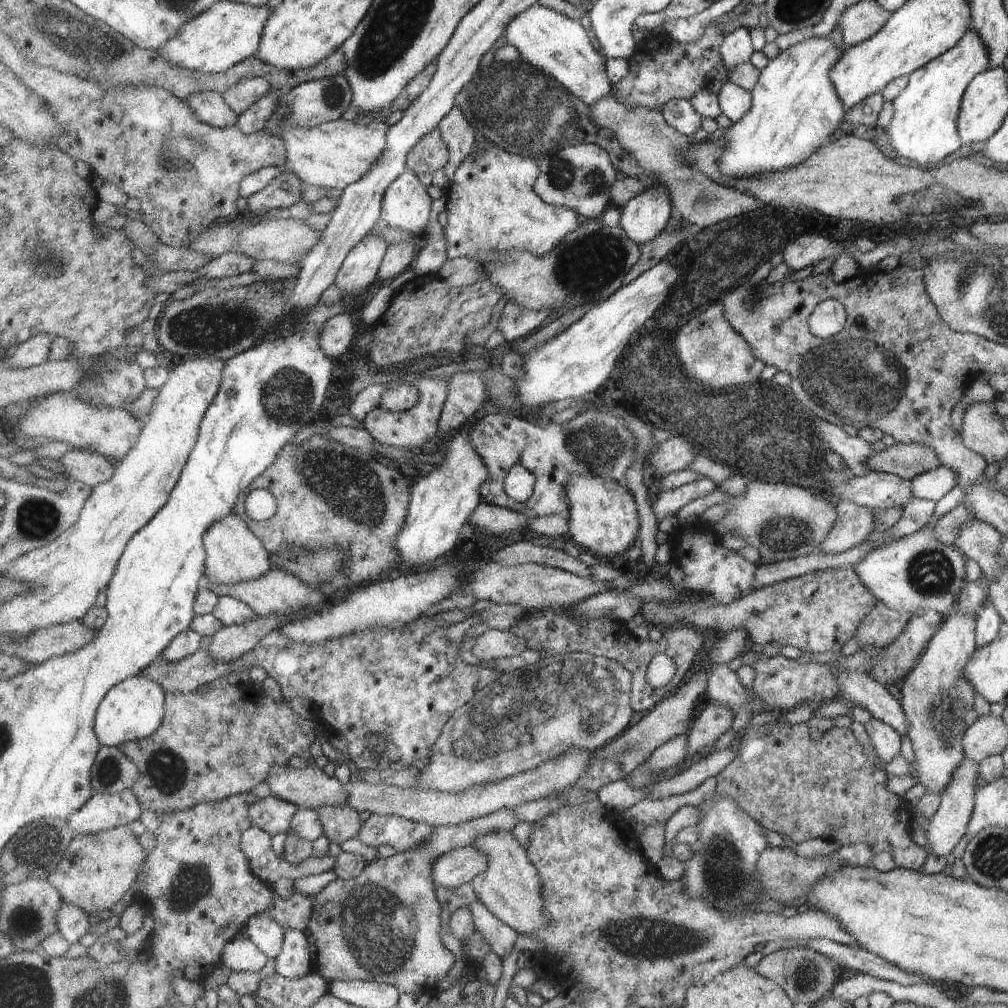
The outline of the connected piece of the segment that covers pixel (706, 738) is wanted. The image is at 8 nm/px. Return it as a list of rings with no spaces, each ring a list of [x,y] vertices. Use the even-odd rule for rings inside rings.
[[[720,703],[710,704],[694,721],[689,734],[690,755],[710,748],[714,741],[731,729],[735,712]]]

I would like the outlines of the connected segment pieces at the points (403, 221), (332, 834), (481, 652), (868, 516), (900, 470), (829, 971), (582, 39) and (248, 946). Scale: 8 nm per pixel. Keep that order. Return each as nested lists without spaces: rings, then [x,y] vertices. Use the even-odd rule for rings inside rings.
[[[409,170],[388,189],[384,199],[384,222],[414,233],[424,240],[430,226],[434,199],[418,174]]]
[[[349,804],[342,807],[321,807],[318,812],[323,816],[327,838],[341,847],[352,839],[358,839],[365,825],[360,811]]]
[[[490,629],[484,636],[477,639],[472,652],[482,661],[507,659],[524,654],[529,648],[527,640],[514,631]]]
[[[852,501],[836,503],[837,517],[828,536],[820,543],[823,553],[838,554],[859,545],[872,534],[873,512],[868,507],[860,506]]]
[[[894,443],[867,461],[871,470],[890,473],[911,481],[942,466],[935,450],[924,443]]]
[[[790,948],[780,949],[764,955],[755,966],[755,970],[762,976],[772,979],[792,999],[793,1004],[806,1002],[814,1006],[819,1000],[830,995],[836,984],[836,970],[839,964],[831,958],[812,949]]]
[[[533,6],[515,18],[505,34],[508,44],[518,48],[521,58],[557,78],[591,107],[610,97],[615,84],[608,74],[607,57],[600,54],[580,20],[544,6]]]
[[[244,933],[226,945],[223,960],[232,970],[261,973],[271,958]]]

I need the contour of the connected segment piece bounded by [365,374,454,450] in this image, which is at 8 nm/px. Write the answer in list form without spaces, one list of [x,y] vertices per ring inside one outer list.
[[[448,376],[445,380],[442,378],[423,378],[419,380],[416,386],[420,389],[420,404],[416,408],[403,411],[397,415],[392,412],[386,412],[385,408],[380,406],[368,414],[365,420],[366,428],[375,436],[375,439],[381,444],[389,444],[396,447],[404,447],[406,450],[414,450],[414,446],[424,446],[436,436],[441,435],[440,419],[449,399],[449,382],[454,376]]]

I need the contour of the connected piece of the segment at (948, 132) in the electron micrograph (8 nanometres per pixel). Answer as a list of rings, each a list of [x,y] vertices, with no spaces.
[[[970,26],[954,48],[931,60],[922,68],[915,70],[909,76],[908,85],[893,100],[895,111],[886,131],[889,136],[890,146],[892,146],[894,152],[898,156],[910,160],[912,165],[923,168],[942,163],[946,156],[956,152],[962,146],[957,129],[957,118],[964,91],[977,74],[988,69],[989,56],[987,50],[984,48],[980,37],[975,33],[975,29]]]

